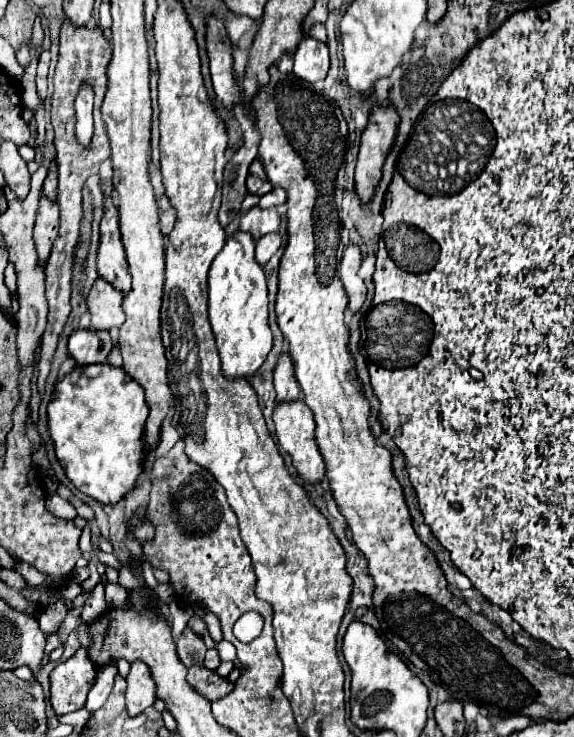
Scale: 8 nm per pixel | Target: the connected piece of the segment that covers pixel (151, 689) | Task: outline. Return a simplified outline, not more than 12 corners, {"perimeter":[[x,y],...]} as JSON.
{"perimeter":[[141,661],[131,663],[125,699],[133,717],[155,703],[155,683]]}

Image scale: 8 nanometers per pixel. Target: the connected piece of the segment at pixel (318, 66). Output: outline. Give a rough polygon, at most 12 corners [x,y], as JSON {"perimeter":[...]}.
{"perimeter":[[303,37],[295,77],[315,83],[329,71],[327,45]]}

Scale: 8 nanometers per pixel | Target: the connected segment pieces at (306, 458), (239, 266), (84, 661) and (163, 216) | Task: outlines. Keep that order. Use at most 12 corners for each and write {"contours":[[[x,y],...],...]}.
{"contours":[[[303,401],[277,403],[279,445],[307,481],[321,483],[325,461],[313,413]],[[237,231],[209,271],[209,319],[227,379],[273,345],[255,241]],[[85,651],[51,675],[57,715],[85,707],[97,669]],[[173,209],[159,213],[161,233],[169,235],[175,223]]]}

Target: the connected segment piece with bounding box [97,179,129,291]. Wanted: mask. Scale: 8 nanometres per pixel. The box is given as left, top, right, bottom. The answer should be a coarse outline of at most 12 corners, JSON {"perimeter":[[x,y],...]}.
{"perimeter":[[101,179],[97,273],[129,291],[111,179]]}

